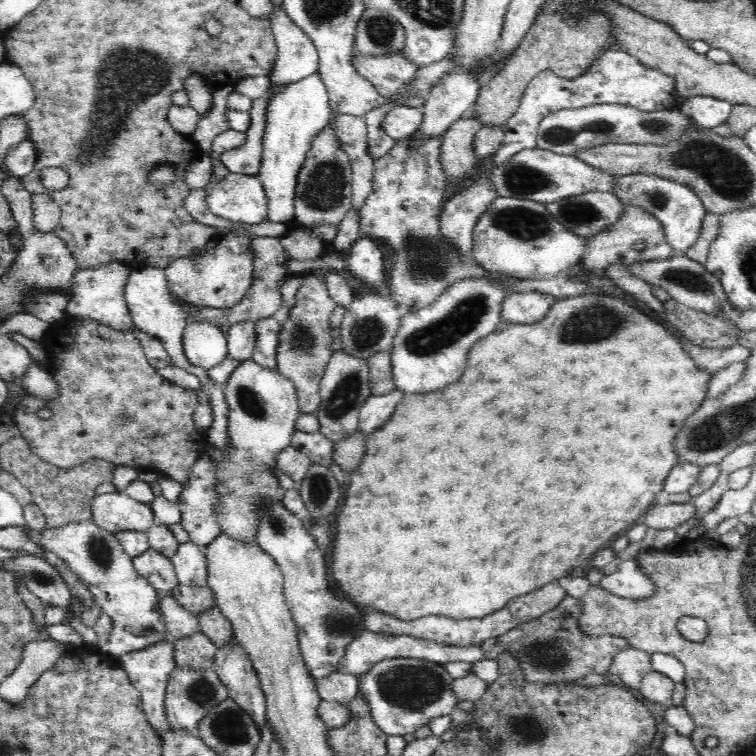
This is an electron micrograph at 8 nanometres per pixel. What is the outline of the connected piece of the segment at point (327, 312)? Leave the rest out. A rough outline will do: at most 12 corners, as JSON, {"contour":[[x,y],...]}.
{"contour":[[307,270],[280,326],[277,370],[299,412],[319,407],[337,303]]}

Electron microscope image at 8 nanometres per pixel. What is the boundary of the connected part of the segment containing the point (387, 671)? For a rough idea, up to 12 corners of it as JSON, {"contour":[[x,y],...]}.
{"contour":[[396,658],[358,679],[386,735],[412,736],[460,699],[444,665]]}

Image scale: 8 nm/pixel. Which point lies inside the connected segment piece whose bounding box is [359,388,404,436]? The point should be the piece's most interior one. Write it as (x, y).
(377, 410)

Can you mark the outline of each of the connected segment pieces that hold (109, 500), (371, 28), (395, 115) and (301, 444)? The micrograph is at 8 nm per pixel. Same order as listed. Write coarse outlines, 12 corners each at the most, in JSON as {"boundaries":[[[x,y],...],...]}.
{"boundaries":[[[114,491],[96,495],[92,521],[109,531],[154,526],[150,505]],[[366,7],[354,44],[362,54],[404,48],[394,15]],[[402,104],[383,116],[382,133],[394,141],[420,130],[423,111]],[[296,430],[292,447],[313,464],[334,464],[334,443],[319,431]]]}

